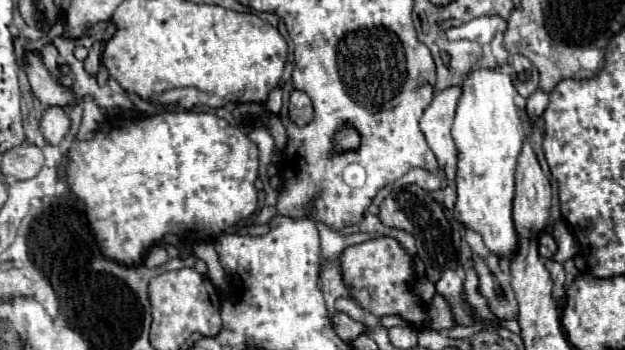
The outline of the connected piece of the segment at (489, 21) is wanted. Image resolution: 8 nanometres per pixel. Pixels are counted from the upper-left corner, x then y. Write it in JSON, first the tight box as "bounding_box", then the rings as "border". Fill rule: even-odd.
{"bounding_box":[445,16,505,46],"border":[[[483,16],[483,18],[471,20],[471,22],[465,22],[461,26],[449,28],[445,32],[445,36],[447,36],[447,40],[465,38],[465,40],[473,40],[473,42],[487,46],[491,42],[491,38],[495,36],[495,32],[501,28],[505,28],[505,22],[499,16]]]}

